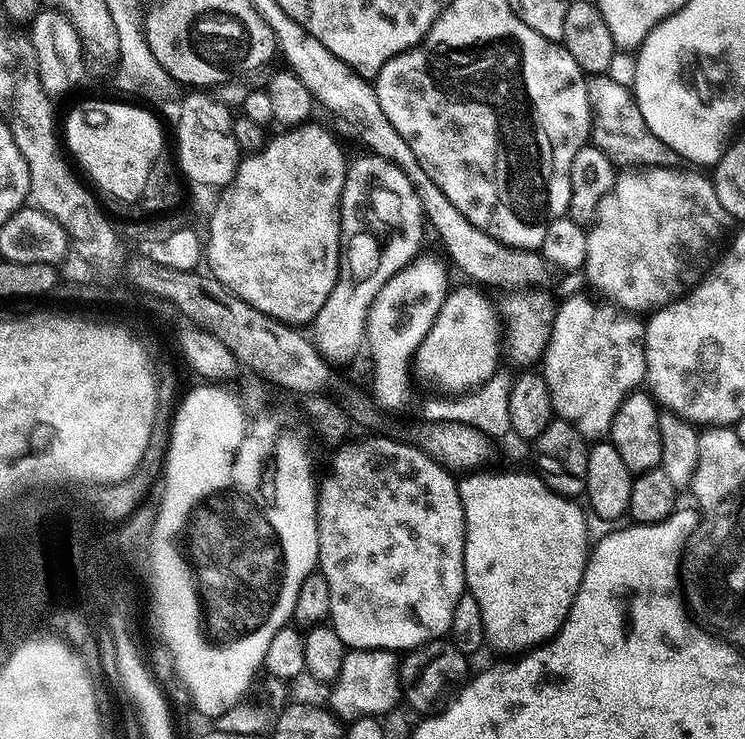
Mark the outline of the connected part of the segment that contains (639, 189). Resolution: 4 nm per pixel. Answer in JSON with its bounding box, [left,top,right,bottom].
[583,167,726,314]

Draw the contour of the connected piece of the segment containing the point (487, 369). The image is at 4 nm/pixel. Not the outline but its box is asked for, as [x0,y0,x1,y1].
[415,286,502,390]

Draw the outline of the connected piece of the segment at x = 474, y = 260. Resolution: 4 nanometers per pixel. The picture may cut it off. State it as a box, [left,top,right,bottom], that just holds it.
[410,170,550,292]

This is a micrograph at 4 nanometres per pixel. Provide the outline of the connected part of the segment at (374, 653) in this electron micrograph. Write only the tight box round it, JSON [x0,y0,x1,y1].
[330,648,402,722]

